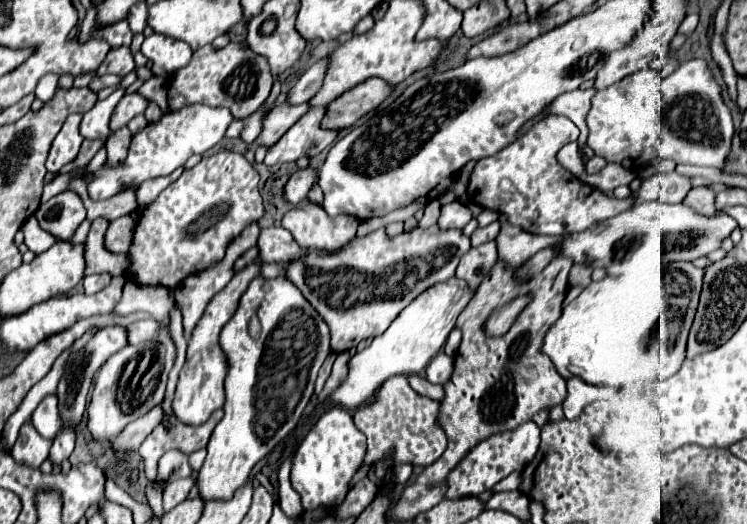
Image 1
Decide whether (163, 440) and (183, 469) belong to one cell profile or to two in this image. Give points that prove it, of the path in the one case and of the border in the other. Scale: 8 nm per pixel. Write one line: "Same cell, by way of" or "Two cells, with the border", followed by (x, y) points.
Two cells, with the border (157, 481), (156, 479), (159, 460), (168, 451), (178, 450), (182, 453), (189, 454)

